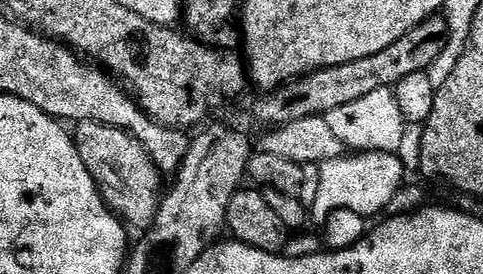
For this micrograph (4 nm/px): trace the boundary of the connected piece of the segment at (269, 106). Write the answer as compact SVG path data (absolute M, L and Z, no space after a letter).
M443 16L427 18L417 28L411 28L401 36L401 40L393 40L389 48L381 48L373 56L361 56L361 60L349 60L349 64L340 66L327 66L323 70L314 70L312 74L305 74L302 78L295 78L286 82L284 86L270 91L259 102L255 114L263 122L268 122L268 127L283 126L293 120L303 120L305 116L326 116L333 112L333 108L341 108L341 104L353 104L353 100L361 100L361 96L369 96L369 92L377 92L377 88L390 86L394 88L405 76L411 76L413 72L428 71L439 56L444 52L447 44L447 21Z

